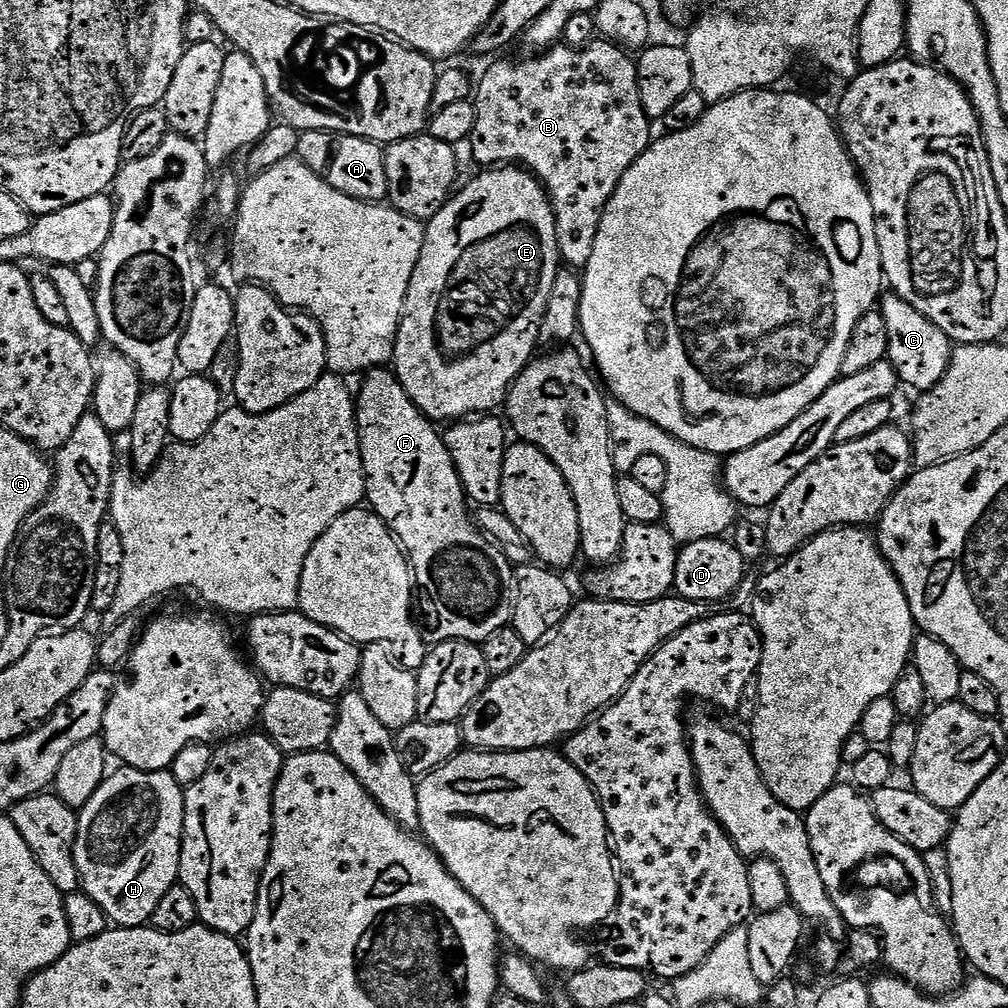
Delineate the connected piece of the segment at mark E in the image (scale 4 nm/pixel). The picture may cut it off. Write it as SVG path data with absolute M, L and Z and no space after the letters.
M492 166L481 172L484 173L474 177L464 189L461 187L448 203L427 221L422 254L410 278L408 297L404 303L404 317L400 319L400 330L396 335L395 374L400 380L400 385L406 390L406 394L433 422L441 422L440 420L459 422L465 418L475 417L477 414L492 414L497 411L496 407L499 404L501 407L507 401L508 390L512 383L534 359L532 351L540 344L542 318L546 314L546 306L550 302L556 277L562 271L560 242L556 236L556 211L543 183L523 166Z

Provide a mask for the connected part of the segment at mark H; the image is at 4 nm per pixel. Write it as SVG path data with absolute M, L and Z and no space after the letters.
M127 766L117 767L111 774L104 777L102 786L90 798L88 805L79 809L80 835L76 837L76 865L80 871L80 882L85 896L90 897L107 914L113 925L122 928L139 928L151 921L154 910L170 889L177 887L180 878L180 845L184 842L184 793L185 789L172 777L171 771L143 772Z

